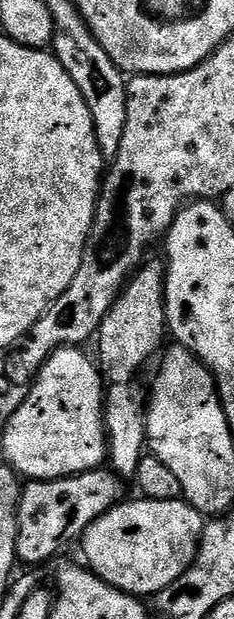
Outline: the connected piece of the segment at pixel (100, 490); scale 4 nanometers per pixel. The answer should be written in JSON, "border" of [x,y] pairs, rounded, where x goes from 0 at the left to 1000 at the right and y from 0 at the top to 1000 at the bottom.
{"border":[[[453,753],[397,756],[389,763],[346,763],[338,769],[278,769],[252,775],[137,775],[98,780],[94,803],[77,808],[77,861],[68,863],[68,889],[77,890],[81,906],[90,906],[98,913],[111,910],[111,914],[179,914],[162,911],[188,910],[192,905],[222,903],[295,872],[329,874],[350,861],[368,858],[372,850],[393,843],[410,843],[410,837],[427,837],[470,821],[487,821],[496,816],[526,813],[530,800],[521,801],[521,782],[526,777],[513,771]]]}

